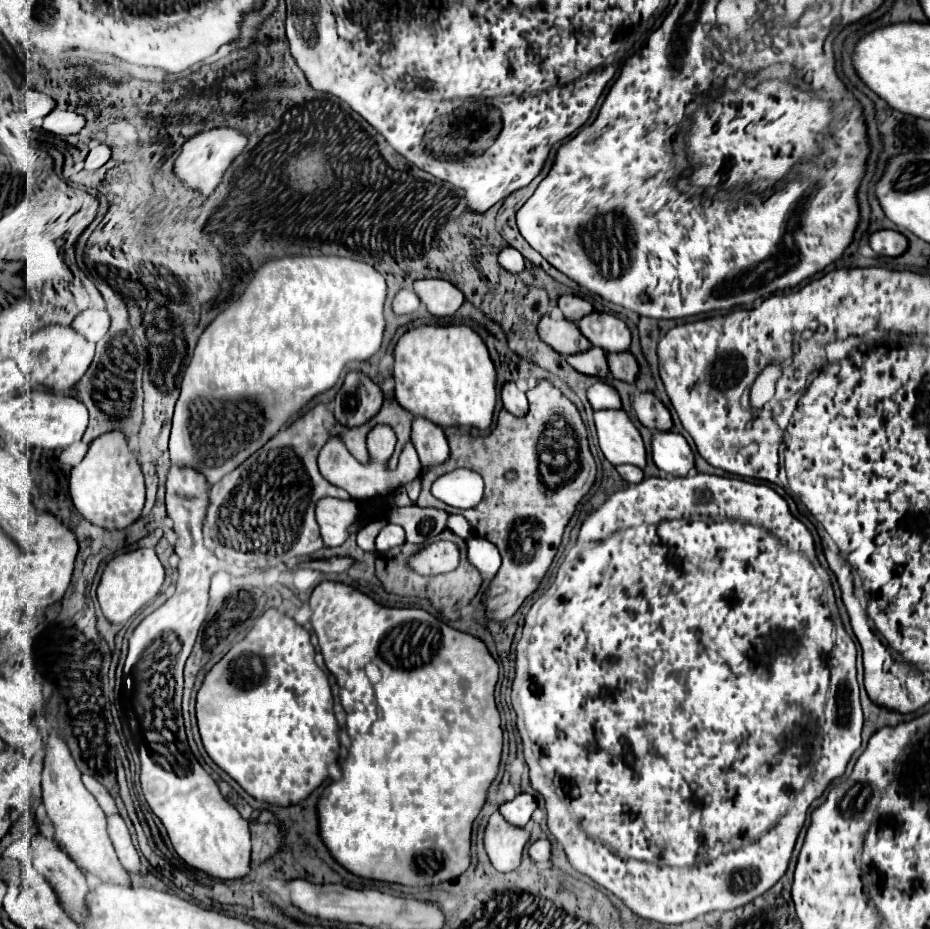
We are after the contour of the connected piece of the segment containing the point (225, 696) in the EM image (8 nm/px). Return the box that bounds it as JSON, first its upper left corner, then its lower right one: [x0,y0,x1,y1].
[196,608,338,806]

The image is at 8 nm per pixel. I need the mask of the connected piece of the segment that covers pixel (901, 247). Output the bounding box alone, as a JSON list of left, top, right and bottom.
[870,230,908,256]

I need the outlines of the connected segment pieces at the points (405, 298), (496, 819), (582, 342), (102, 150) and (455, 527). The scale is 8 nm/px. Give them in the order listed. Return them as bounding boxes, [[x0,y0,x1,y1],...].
[[392,290,420,314],[484,812,530,872],[538,316,592,354],[86,144,108,170],[446,516,470,540]]

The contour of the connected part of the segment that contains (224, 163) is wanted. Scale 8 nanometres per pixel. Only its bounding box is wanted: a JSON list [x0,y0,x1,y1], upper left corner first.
[174,126,248,198]

